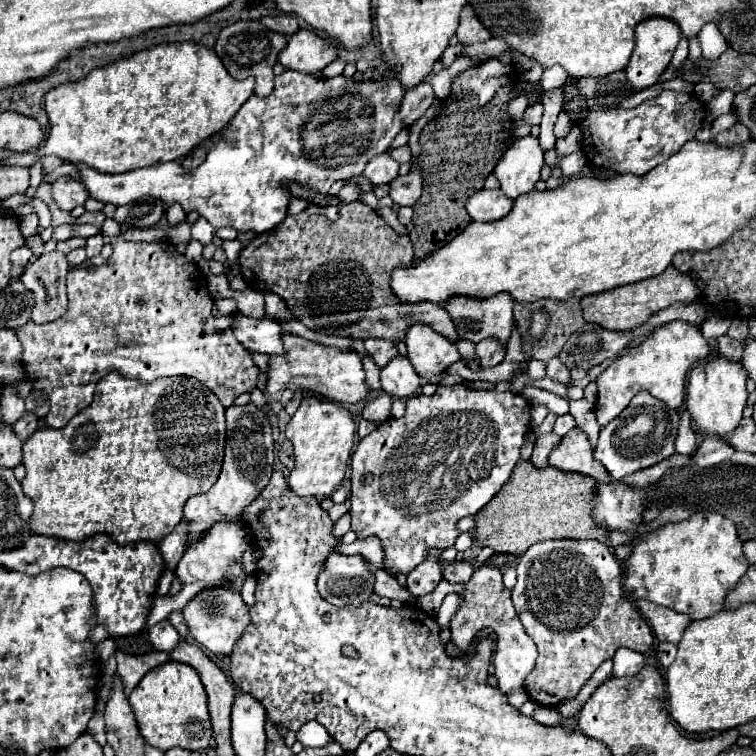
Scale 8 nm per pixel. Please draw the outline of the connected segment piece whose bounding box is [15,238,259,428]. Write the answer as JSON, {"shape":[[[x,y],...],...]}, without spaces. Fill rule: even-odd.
{"shape":[[[113,238],[113,254],[107,264],[101,266],[75,266],[67,276],[69,308],[67,312],[49,324],[27,322],[17,328],[19,342],[23,346],[23,362],[27,364],[27,380],[33,388],[47,392],[51,408],[45,416],[51,428],[63,428],[69,418],[81,412],[93,400],[93,390],[101,376],[117,370],[123,376],[135,380],[155,380],[159,376],[191,376],[203,382],[221,404],[227,408],[233,398],[245,390],[253,390],[259,368],[251,360],[249,352],[227,332],[231,318],[211,316],[213,300],[207,292],[207,278],[185,256],[175,252],[169,242],[127,242]]]}

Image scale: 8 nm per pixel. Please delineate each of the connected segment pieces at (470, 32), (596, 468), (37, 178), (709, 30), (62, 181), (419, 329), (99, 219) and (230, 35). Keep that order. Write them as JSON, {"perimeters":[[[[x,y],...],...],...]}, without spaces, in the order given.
{"perimeters":[[[[465,6],[463,12],[461,12],[461,20],[459,20],[459,28],[457,28],[457,38],[459,38],[461,44],[471,46],[471,44],[489,40],[491,34],[485,30],[485,26],[481,26],[477,16],[473,16],[473,10],[469,6]]],[[[573,428],[561,438],[561,442],[549,454],[549,464],[565,472],[579,472],[599,480],[607,480],[609,476],[605,468],[593,460],[591,444],[581,428]]],[[[40,159],[29,169],[30,171],[30,186],[26,191],[25,195],[28,198],[35,197],[35,191],[39,186],[42,176],[43,176],[43,168]]],[[[707,22],[699,30],[699,42],[701,42],[703,56],[705,58],[711,58],[711,60],[715,60],[717,56],[721,56],[727,50],[727,40],[723,38],[723,34],[717,28],[715,22]]],[[[63,176],[51,182],[51,192],[53,192],[53,200],[61,210],[73,210],[77,206],[83,206],[83,202],[89,196],[83,182],[73,180],[69,176]]],[[[411,324],[405,332],[405,346],[409,362],[421,376],[441,374],[461,358],[455,344],[439,332],[433,332],[429,324]]],[[[86,211],[83,215],[77,218],[76,224],[91,223],[99,227],[102,227],[102,224],[105,219],[106,216],[102,212]]],[[[239,20],[231,26],[225,26],[219,32],[219,38],[213,50],[233,78],[241,80],[247,76],[255,76],[257,96],[269,96],[269,92],[273,90],[273,66],[277,62],[279,52],[285,48],[285,44],[287,44],[287,36],[265,28],[259,20],[247,20],[247,22]]]]}

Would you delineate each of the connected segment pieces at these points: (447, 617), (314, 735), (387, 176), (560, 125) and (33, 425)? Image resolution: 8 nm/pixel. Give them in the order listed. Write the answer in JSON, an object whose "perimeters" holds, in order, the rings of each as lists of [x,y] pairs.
{"perimeters":[[[[447,594],[445,596],[445,600],[443,600],[443,604],[441,604],[439,612],[437,612],[437,622],[439,622],[441,628],[449,626],[449,622],[455,616],[459,604],[461,604],[461,596],[457,596],[457,594]]],[[[307,722],[297,732],[297,740],[303,746],[321,746],[321,744],[327,744],[329,738],[331,736],[325,732],[325,728],[319,722]]],[[[377,154],[371,158],[363,170],[363,176],[371,184],[389,184],[397,176],[399,164],[389,154]]],[[[563,108],[557,116],[557,122],[555,122],[555,136],[561,138],[561,136],[567,136],[567,132],[571,130],[571,118],[569,118],[569,112]]],[[[25,412],[25,414],[13,424],[13,430],[17,432],[17,436],[19,436],[21,440],[25,440],[25,438],[29,438],[29,436],[37,430],[37,422],[39,422],[39,418],[37,418],[35,414]]]]}

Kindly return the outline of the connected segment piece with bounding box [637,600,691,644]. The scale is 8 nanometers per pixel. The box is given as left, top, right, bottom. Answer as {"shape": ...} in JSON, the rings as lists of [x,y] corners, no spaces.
{"shape":[[[639,600],[637,608],[645,616],[645,620],[651,624],[651,628],[653,628],[659,642],[677,644],[681,640],[683,630],[691,622],[689,616],[673,612],[673,610],[665,608],[665,606],[657,606],[657,604],[649,602],[649,600]]]}

